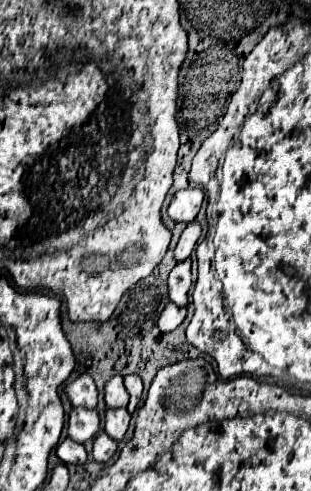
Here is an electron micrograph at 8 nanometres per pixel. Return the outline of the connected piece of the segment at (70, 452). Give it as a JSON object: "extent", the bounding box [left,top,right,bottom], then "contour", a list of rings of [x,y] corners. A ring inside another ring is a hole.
{"extent":[57,439,87,463],"contour":[[[65,439],[63,443],[57,445],[57,457],[63,463],[85,463],[87,461],[87,451],[83,445],[75,443],[73,439]]]}

